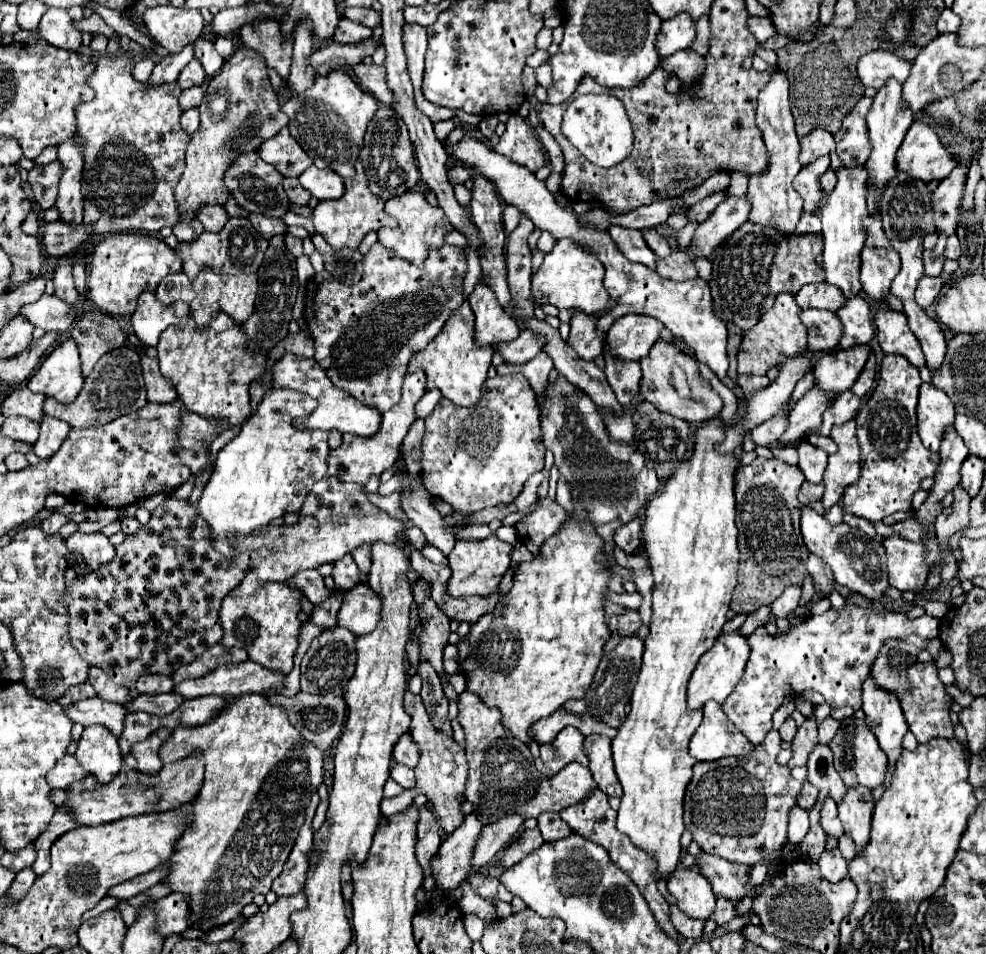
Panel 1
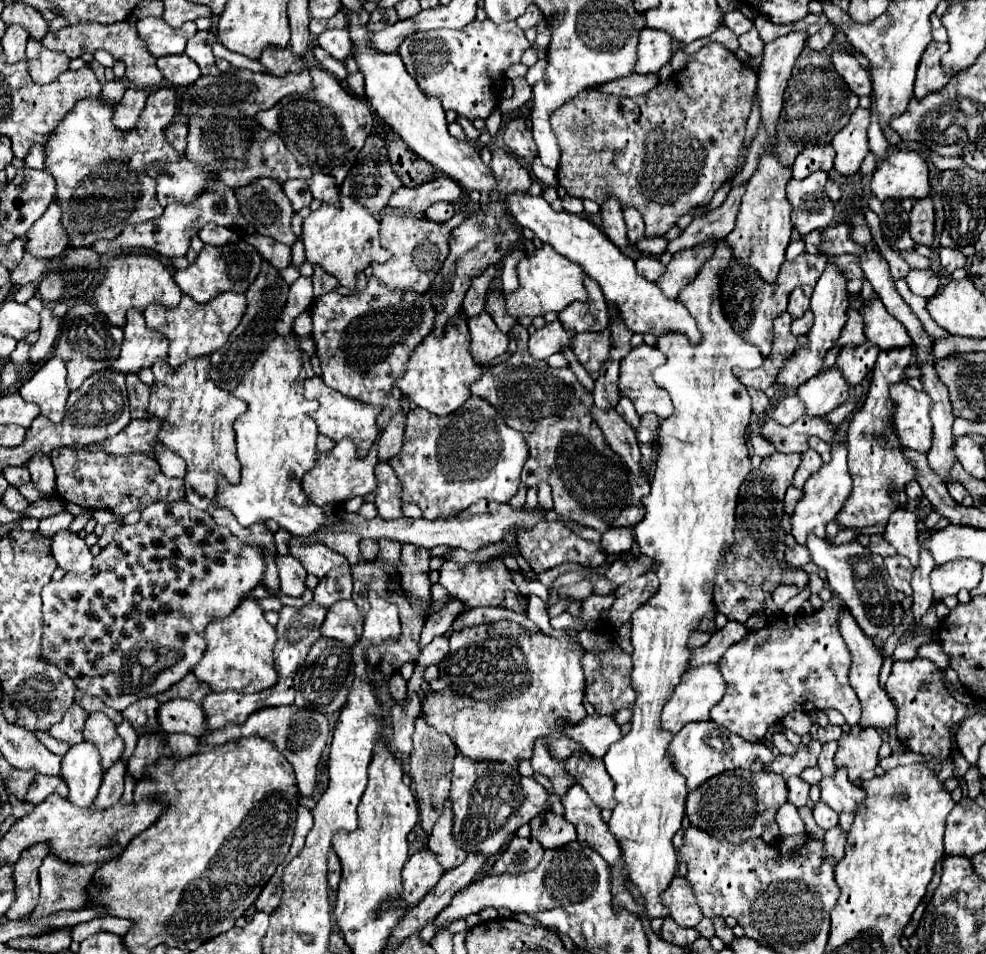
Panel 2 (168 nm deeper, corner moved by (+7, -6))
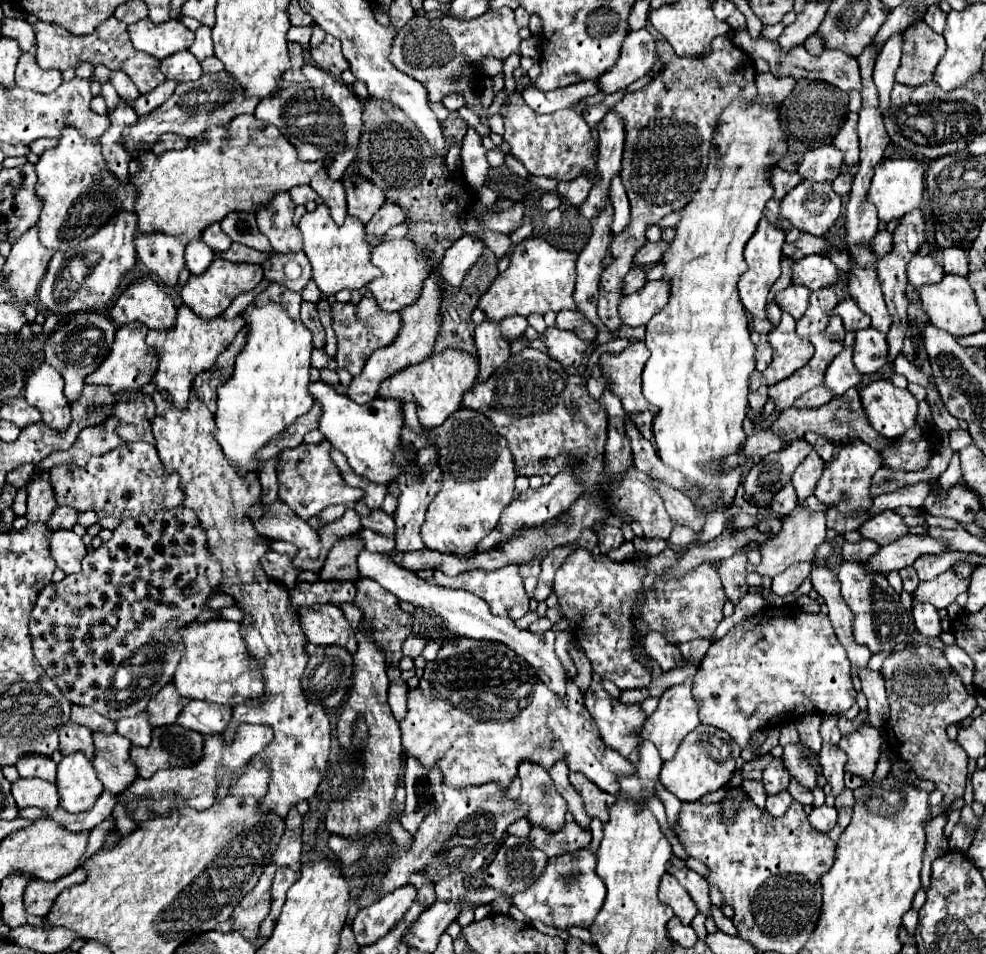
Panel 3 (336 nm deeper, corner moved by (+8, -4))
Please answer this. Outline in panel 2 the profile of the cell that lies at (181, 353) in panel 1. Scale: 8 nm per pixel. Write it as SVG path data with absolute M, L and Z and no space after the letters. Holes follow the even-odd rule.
M199 356L193 360L183 362L179 368L171 368L167 360L159 360L151 370L155 374L153 382L153 392L151 392L151 404L149 404L149 414L159 416L165 424L159 432L159 442L179 454L187 462L187 476L185 476L185 492L187 492L187 502L193 504L195 508L207 510L213 520L219 526L225 526L231 530L233 536L247 544L261 544L265 548L267 556L267 572L263 578L263 584L271 588L273 592L279 590L279 576L275 568L275 540L273 534L267 530L265 524L255 524L251 528L243 528L237 518L223 508L213 508L213 498L215 498L215 478L217 474L225 474L227 480L239 482L239 460L235 452L235 432L233 432L233 422L247 410L247 404L241 398L235 398L229 392L223 392L209 380L209 368L211 360L209 356Z

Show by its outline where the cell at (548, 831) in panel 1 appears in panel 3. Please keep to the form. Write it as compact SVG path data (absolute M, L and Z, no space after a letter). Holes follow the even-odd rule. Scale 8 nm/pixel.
M566 822L564 828L560 828L556 834L548 834L544 828L532 826L528 840L532 842L532 846L542 850L548 858L554 858L586 848L592 840L592 834L590 830L578 826L576 822Z

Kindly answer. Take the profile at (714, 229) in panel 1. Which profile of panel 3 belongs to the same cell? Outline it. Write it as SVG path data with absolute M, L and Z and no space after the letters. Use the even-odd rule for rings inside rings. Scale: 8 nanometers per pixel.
M656 280L648 282L642 290L624 296L620 302L620 320L630 326L646 326L650 318L660 312L666 302L668 302L668 282L666 280Z

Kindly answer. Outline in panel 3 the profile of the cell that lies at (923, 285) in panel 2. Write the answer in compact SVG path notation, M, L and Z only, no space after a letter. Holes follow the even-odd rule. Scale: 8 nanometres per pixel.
M914 254L908 264L908 282L916 288L926 284L938 284L944 278L942 266L932 256Z

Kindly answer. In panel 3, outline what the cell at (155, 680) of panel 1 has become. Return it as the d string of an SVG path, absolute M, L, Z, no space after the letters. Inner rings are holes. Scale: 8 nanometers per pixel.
M142 712L132 718L120 718L116 722L116 732L124 738L128 738L134 746L148 746L150 744L150 732L152 726L148 724L148 714Z

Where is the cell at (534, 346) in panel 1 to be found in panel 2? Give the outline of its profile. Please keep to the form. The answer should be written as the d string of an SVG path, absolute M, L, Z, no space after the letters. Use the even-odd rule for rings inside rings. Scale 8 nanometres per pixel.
M559 320L545 324L545 328L529 336L529 354L537 360L545 360L551 354L559 352L563 346L569 346L571 336L573 334L567 332Z

